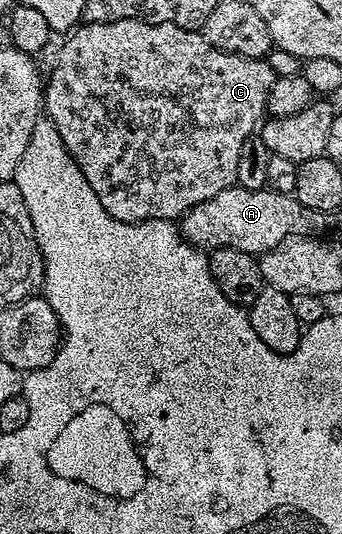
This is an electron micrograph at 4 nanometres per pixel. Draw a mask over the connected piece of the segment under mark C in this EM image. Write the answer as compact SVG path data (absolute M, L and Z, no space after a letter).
M135 19L81 23L62 41L65 42L57 53L57 62L54 63L49 77L47 73L47 80L43 85L43 113L55 127L55 131L59 131L73 162L83 171L87 183L91 183L91 191L99 195L99 203L103 203L103 207L115 220L136 223L163 219L176 222L184 217L191 207L211 199L211 195L219 195L219 191L232 187L239 171L239 150L249 137L254 136L259 122L266 116L267 95L271 95L271 87L275 87L275 79L278 77L277 72L269 66L268 60L244 57L238 53L225 53L222 49L216 49L205 38L204 32L196 28L184 29L171 23L151 23Z

